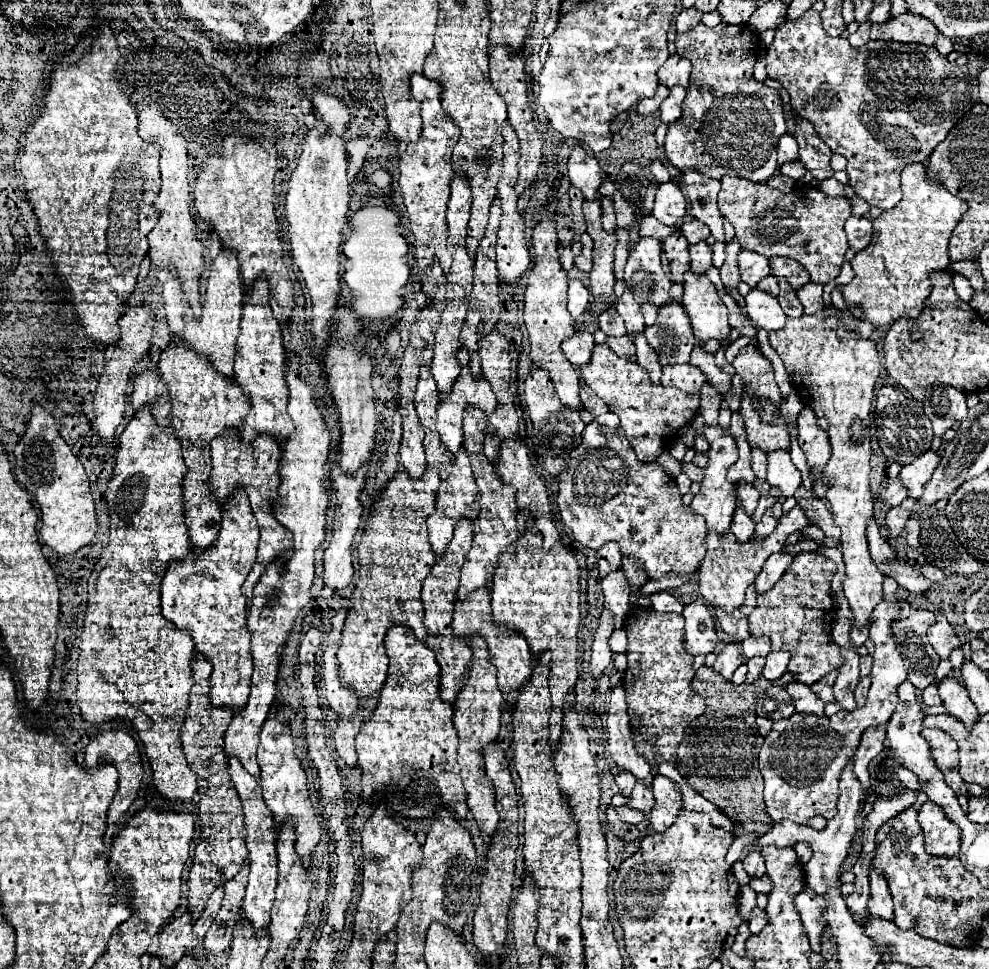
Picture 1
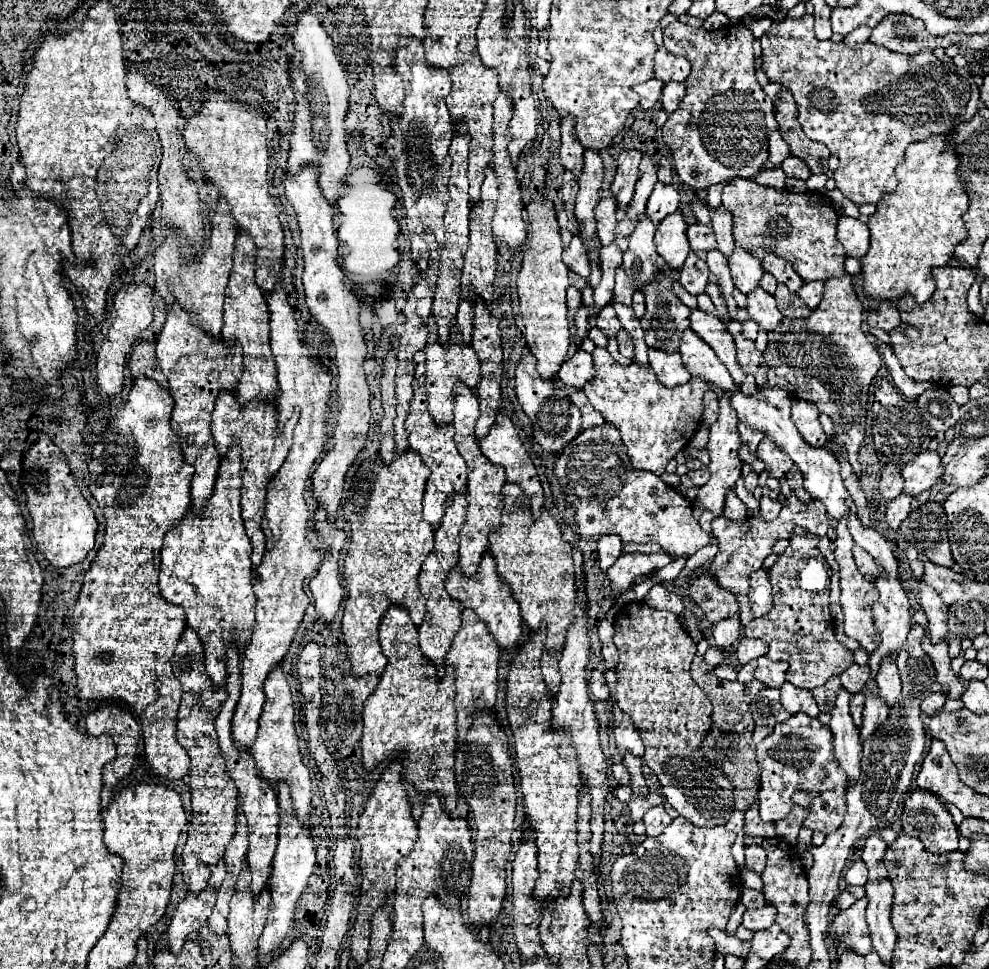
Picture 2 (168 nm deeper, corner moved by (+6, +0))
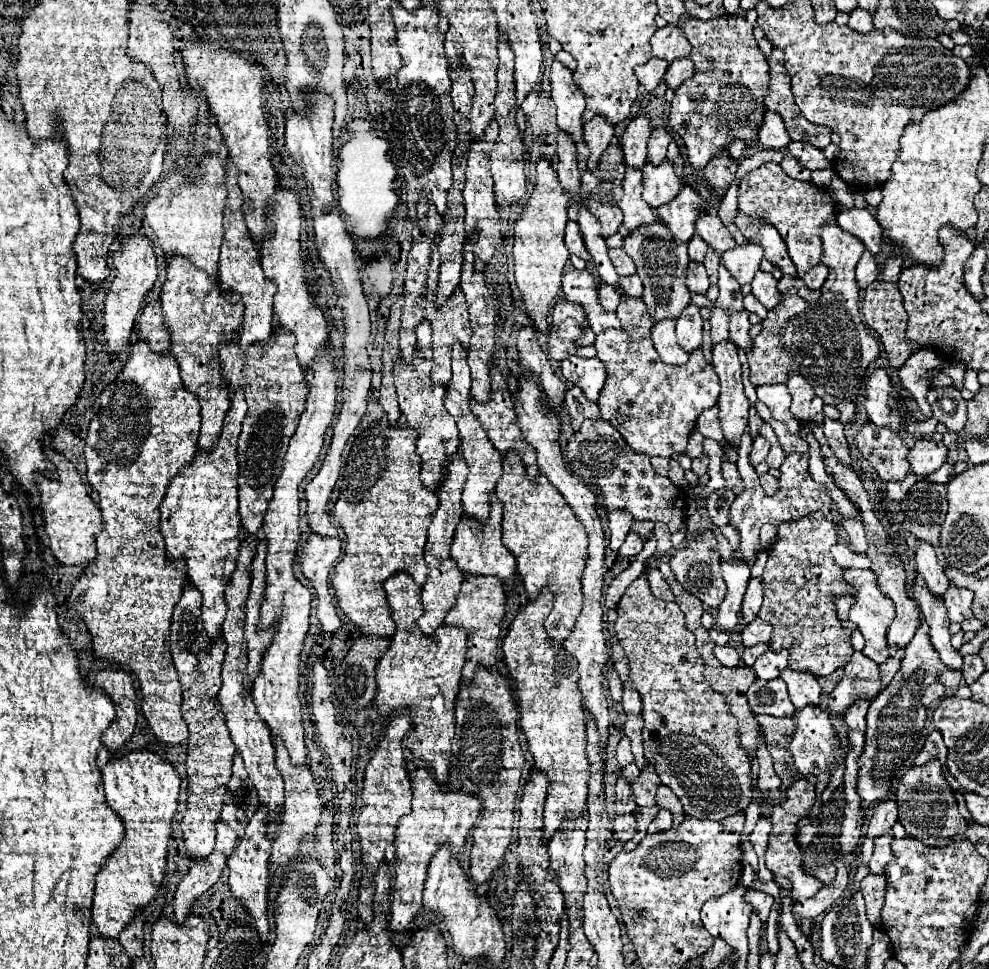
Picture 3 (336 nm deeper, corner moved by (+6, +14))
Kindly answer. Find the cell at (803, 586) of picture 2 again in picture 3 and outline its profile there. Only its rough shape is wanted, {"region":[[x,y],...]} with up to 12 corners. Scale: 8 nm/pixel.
{"region":[[825,513],[781,523],[759,617],[815,677],[853,655],[833,601],[855,595]]}

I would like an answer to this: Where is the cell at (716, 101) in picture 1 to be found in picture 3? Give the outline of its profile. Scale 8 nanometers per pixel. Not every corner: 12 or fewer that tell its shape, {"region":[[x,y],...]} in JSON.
{"region":[[745,17],[689,19],[695,73],[669,125],[703,169],[763,121],[769,65]]}

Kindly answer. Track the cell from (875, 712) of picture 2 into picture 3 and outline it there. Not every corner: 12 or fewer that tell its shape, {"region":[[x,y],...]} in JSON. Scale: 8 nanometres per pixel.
{"region":[[889,659],[881,665],[883,689],[891,683],[899,671],[901,661]]}

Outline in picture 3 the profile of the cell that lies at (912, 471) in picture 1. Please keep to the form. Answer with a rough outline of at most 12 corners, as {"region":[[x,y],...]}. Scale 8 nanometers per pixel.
{"region":[[921,439],[909,449],[915,475],[927,477],[947,457],[943,441]]}

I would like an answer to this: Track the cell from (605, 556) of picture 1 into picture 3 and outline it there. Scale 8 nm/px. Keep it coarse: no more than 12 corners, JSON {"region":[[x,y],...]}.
{"region":[[623,509],[609,513],[609,547],[619,551],[633,525]]}

